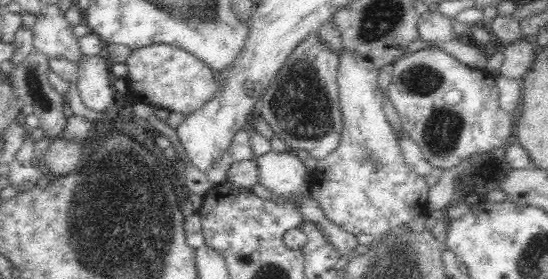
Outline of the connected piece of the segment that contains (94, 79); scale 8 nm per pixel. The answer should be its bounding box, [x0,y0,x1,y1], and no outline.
[78,57,114,113]

